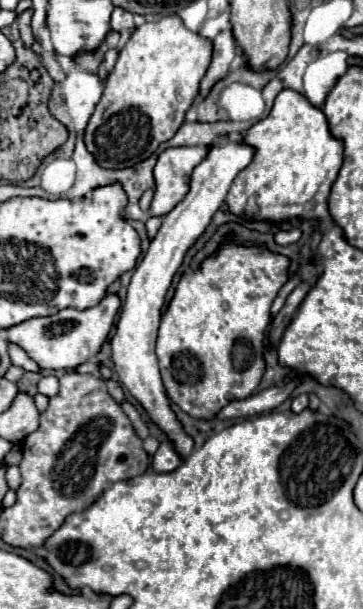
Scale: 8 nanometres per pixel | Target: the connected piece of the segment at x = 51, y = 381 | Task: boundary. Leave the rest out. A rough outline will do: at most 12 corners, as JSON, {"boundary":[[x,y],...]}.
{"boundary":[[53,375],[43,376],[37,385],[44,396],[55,396],[59,380]]}

